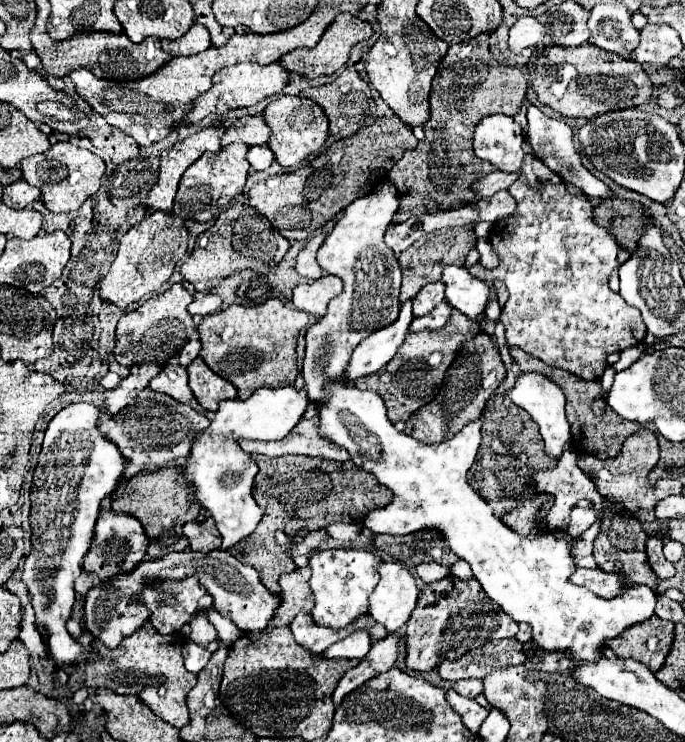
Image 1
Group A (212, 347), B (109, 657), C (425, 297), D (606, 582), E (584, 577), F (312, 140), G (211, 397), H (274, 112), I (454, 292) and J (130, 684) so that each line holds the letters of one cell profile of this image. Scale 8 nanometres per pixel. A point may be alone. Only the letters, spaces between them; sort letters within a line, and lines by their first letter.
A
B J
C
D E
F H
G
I

